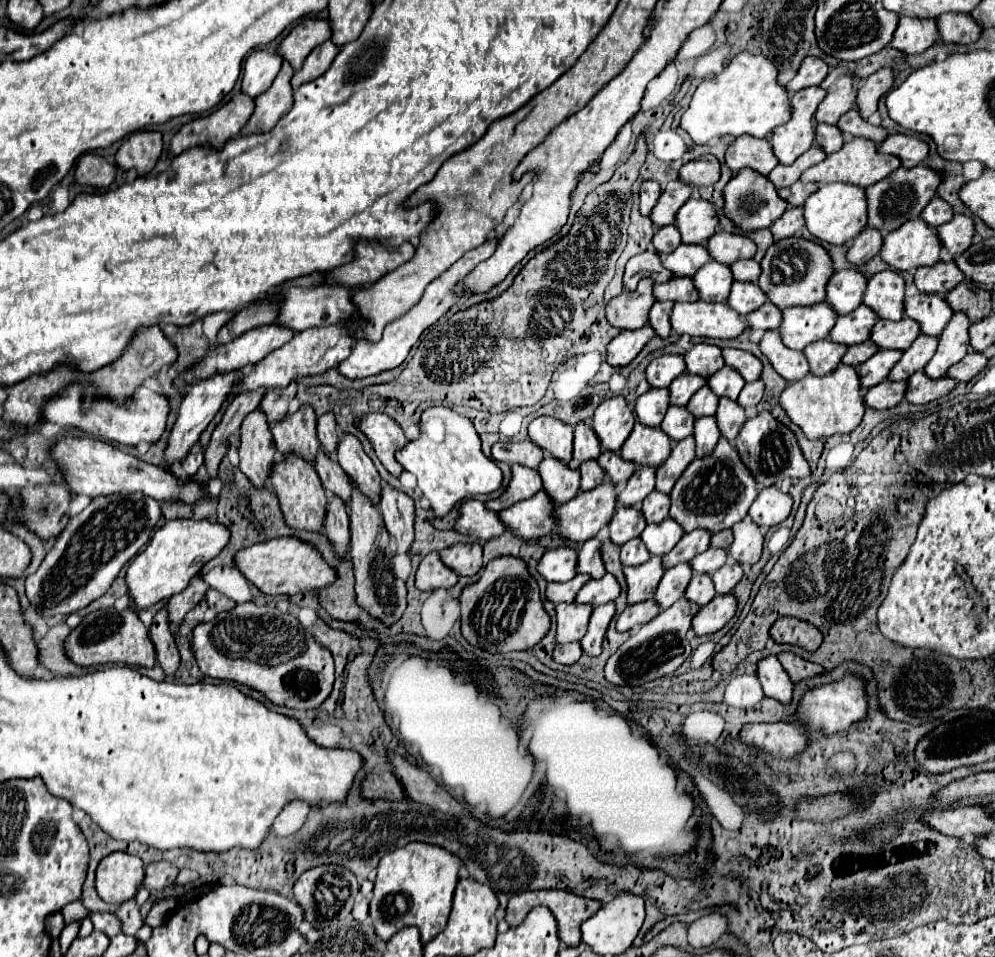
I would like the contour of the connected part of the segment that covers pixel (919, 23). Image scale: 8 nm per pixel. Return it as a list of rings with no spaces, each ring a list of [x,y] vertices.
[[[900,18],[890,48],[904,54],[920,54],[936,44],[936,20]]]

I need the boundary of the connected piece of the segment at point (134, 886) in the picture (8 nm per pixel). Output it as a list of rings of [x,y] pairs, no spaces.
[[[106,856],[96,870],[96,890],[106,904],[122,904],[136,896],[144,882],[144,864],[138,856]]]

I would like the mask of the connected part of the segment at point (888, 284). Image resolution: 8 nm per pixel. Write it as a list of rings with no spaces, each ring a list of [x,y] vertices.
[[[884,270],[868,280],[862,304],[872,308],[878,318],[898,322],[904,316],[904,280],[898,272]]]

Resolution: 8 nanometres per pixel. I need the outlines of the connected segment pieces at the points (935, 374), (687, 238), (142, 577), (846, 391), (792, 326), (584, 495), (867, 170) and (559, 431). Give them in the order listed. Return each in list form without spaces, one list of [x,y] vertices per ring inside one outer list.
[[[954,314],[946,324],[944,332],[938,336],[938,350],[924,368],[924,374],[930,380],[942,378],[952,364],[960,362],[968,354],[968,328],[968,318],[960,314]]]
[[[692,196],[678,210],[674,226],[682,236],[682,244],[704,244],[716,232],[718,216],[710,202]]]
[[[170,520],[160,530],[154,532],[146,548],[130,562],[126,570],[128,596],[138,608],[150,608],[160,600],[182,592],[190,580],[202,570],[202,566],[220,554],[228,544],[230,532],[218,522],[206,520]]]
[[[840,364],[834,372],[822,378],[808,374],[782,392],[780,406],[784,408],[790,422],[802,428],[808,440],[830,438],[834,434],[848,434],[860,424],[864,414],[864,400],[860,394],[860,378],[856,376],[856,368]]]
[[[824,302],[814,304],[812,308],[786,308],[782,310],[780,338],[786,348],[804,350],[816,340],[828,338],[836,322],[836,312]]]
[[[604,482],[588,492],[578,492],[568,504],[554,508],[556,534],[568,544],[580,544],[598,534],[616,510],[614,486]]]
[[[852,138],[850,142],[846,142],[838,152],[826,156],[824,162],[808,168],[800,180],[804,184],[808,182],[818,182],[818,184],[830,184],[830,182],[848,182],[860,188],[866,188],[870,184],[876,184],[880,180],[884,180],[888,174],[892,174],[896,168],[900,166],[900,160],[896,160],[894,156],[888,154],[878,154],[876,146],[870,140],[860,140],[860,138]]]
[[[550,416],[534,418],[528,426],[528,438],[544,450],[546,456],[558,458],[560,462],[568,464],[572,458],[572,438],[574,428]]]

